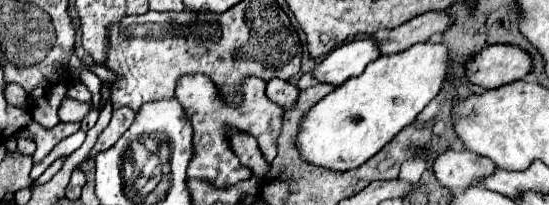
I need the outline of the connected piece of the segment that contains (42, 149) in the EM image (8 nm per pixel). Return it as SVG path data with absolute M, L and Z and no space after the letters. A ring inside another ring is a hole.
M31 118L31 124L27 124L27 132L33 136L35 144L37 144L37 150L33 154L33 160L43 160L43 156L47 156L51 152L51 148L55 144L59 144L65 136L71 136L73 132L77 132L81 128L81 122L75 122L75 124L55 124L53 128L43 128L41 124L37 124L33 118Z

